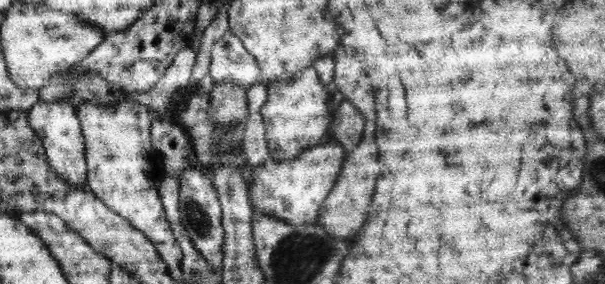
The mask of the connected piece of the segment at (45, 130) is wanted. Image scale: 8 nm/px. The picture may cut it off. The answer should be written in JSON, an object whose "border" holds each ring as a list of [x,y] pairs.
{"border":[[[66,99],[52,102],[39,100],[27,115],[32,129],[41,138],[48,163],[52,165],[54,171],[70,185],[86,189],[88,168],[85,156],[85,138],[83,137],[82,123],[79,121],[74,105],[68,103]]]}

